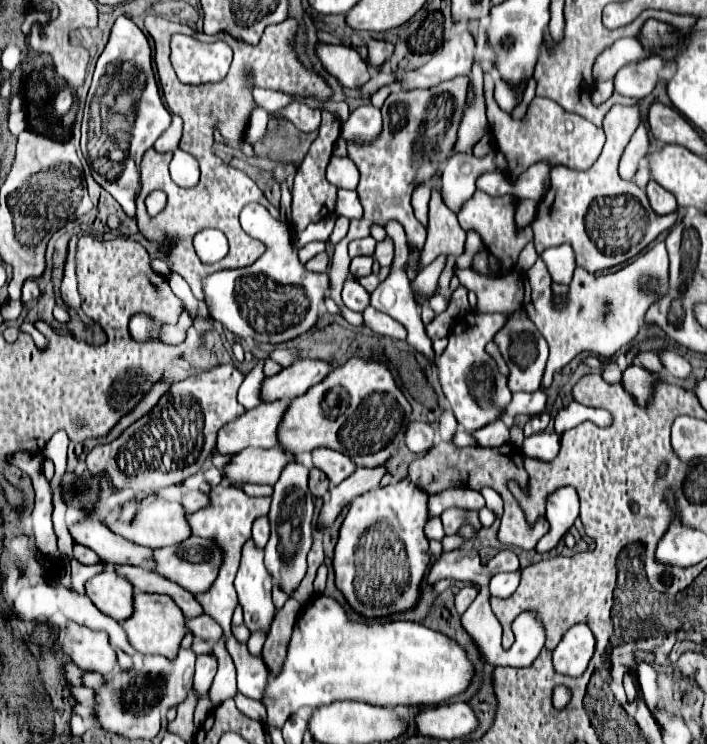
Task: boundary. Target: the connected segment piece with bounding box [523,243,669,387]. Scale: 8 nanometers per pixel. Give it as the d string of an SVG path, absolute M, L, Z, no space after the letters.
M657 243L645 255L637 257L633 263L629 263L623 269L619 269L617 273L607 273L607 275L595 277L595 275L583 271L581 267L577 267L575 269L575 279L569 285L569 291L564 294L565 305L557 310L552 300L553 297L558 296L552 291L552 278L543 259L537 259L535 265L523 273L523 285L525 285L525 303L523 303L523 307L525 307L526 313L529 313L531 321L539 327L539 331L543 333L543 337L547 339L549 349L551 349L549 361L547 361L547 369L545 369L545 375L543 375L543 385L549 387L551 379L553 379L553 373L563 369L573 357L577 357L583 351L593 351L595 355L609 359L617 351L629 347L633 343L633 339L637 337L639 319L643 319L645 311L649 309L649 305L663 291L667 291L667 263L669 263L669 259L667 259L665 243Z

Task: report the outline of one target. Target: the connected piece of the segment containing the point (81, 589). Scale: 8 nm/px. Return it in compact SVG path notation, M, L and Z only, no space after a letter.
M71 559L71 571L73 571L73 587L79 595L85 595L85 581L89 581L93 575L105 571L107 567L97 563L97 565L79 565L79 561Z

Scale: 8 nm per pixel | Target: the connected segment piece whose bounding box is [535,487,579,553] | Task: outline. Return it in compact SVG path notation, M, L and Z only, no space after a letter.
M559 487L547 495L545 501L545 517L551 525L551 531L539 539L535 551L547 553L563 538L563 535L573 527L579 517L579 497L573 487Z

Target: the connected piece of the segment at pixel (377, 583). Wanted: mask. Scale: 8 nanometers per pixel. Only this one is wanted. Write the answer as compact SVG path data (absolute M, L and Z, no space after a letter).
M401 479L395 485L359 495L351 503L341 525L333 567L335 585L363 617L385 617L417 603L419 585L431 563L429 543L423 531L429 521L427 499L427 491L409 479Z

